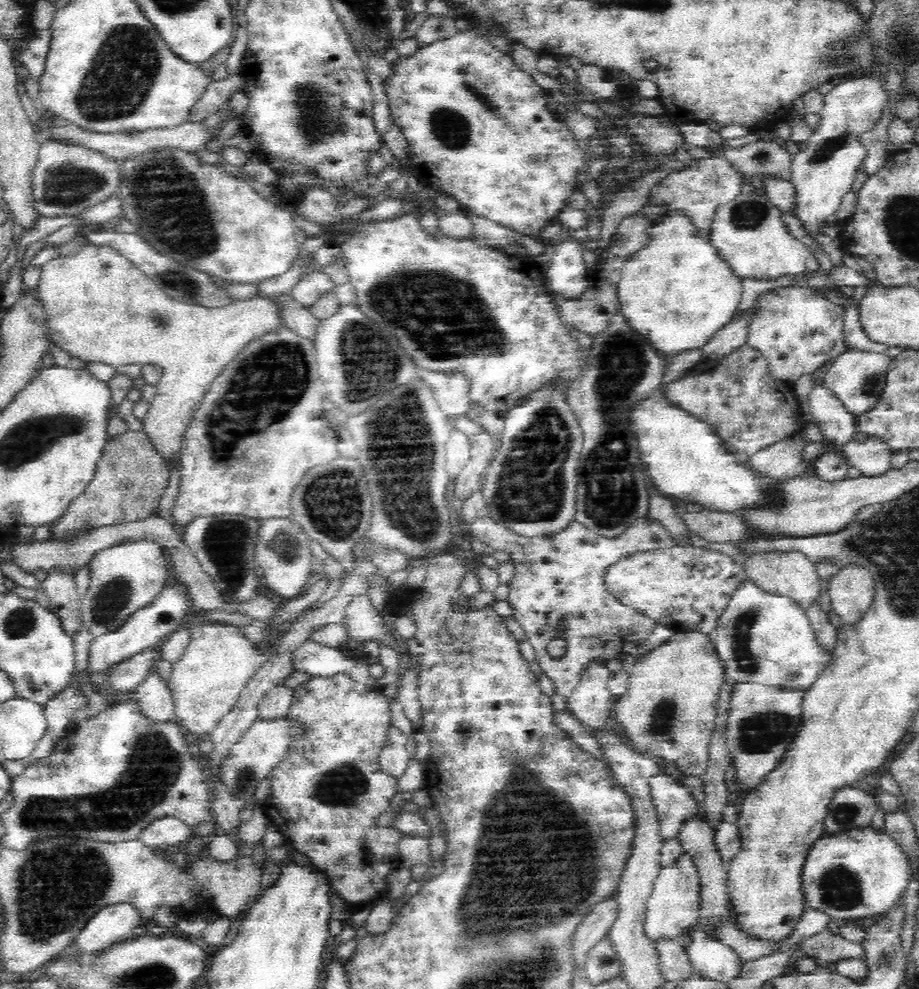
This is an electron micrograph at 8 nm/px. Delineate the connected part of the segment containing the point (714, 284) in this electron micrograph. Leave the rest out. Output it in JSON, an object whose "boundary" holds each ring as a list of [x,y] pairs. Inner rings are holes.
{"boundary":[[[681,214],[664,218],[658,226],[652,226],[648,231],[652,242],[645,250],[633,255],[621,271],[617,286],[619,312],[630,331],[645,339],[661,356],[674,358],[686,350],[702,348],[724,326],[735,320],[741,302],[743,278],[734,274],[730,266],[719,258],[708,238],[695,236],[695,228],[689,224],[689,218]]]}

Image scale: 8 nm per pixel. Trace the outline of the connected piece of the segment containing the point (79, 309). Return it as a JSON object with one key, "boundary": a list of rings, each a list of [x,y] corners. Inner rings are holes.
{"boundary":[[[85,242],[76,254],[52,258],[40,268],[40,284],[35,287],[41,310],[46,315],[48,340],[53,341],[70,356],[86,363],[103,362],[116,368],[124,364],[158,365],[162,369],[159,389],[149,400],[150,408],[142,419],[142,430],[149,444],[163,458],[167,472],[174,474],[176,461],[182,456],[184,432],[190,428],[204,396],[220,371],[253,340],[282,327],[277,307],[268,296],[240,300],[222,308],[180,302],[165,294],[138,266],[125,258],[116,247],[102,243]]]}

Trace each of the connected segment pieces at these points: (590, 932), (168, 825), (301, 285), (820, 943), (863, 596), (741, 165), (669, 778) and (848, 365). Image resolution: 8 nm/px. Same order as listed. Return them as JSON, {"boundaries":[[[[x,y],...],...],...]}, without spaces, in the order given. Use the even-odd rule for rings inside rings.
{"boundaries":[[[[612,893],[604,900],[590,907],[587,915],[577,926],[574,936],[574,959],[576,968],[583,968],[585,954],[598,941],[606,937],[618,914],[618,901],[616,893]]],[[[164,816],[150,822],[138,839],[148,843],[154,852],[167,855],[171,846],[182,846],[193,837],[193,828],[186,821],[178,816]]],[[[317,269],[303,275],[302,279],[292,288],[290,294],[300,305],[309,308],[318,302],[326,292],[334,291],[335,288],[336,286],[327,274],[321,269]]],[[[828,928],[814,934],[812,938],[804,940],[800,950],[806,956],[818,960],[823,965],[846,957],[863,958],[863,948],[860,943],[855,943],[842,938],[840,935],[832,934]]],[[[846,563],[828,580],[831,608],[843,625],[854,625],[873,602],[876,581],[862,563]]],[[[775,141],[744,144],[739,148],[728,145],[715,150],[716,156],[726,158],[730,164],[745,176],[754,176],[762,180],[766,175],[778,176],[784,180],[791,177],[792,153]]],[[[659,761],[663,771],[650,778],[649,789],[660,821],[660,833],[664,840],[676,838],[679,826],[685,818],[694,816],[699,807],[690,790],[681,782],[682,774],[674,765]]],[[[846,350],[834,359],[834,364],[830,366],[830,370],[825,374],[824,384],[826,389],[832,393],[832,396],[842,403],[842,407],[857,417],[864,411],[871,409],[878,402],[878,398],[880,398],[880,394],[886,386],[885,382],[887,381],[887,370],[890,361],[890,356],[886,352]]]]}

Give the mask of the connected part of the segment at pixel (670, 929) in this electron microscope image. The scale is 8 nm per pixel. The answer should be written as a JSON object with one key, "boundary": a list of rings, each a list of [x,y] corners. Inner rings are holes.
{"boundary":[[[683,854],[671,866],[662,868],[647,900],[644,931],[652,942],[660,937],[679,937],[694,928],[699,915],[700,878],[692,855]]]}

